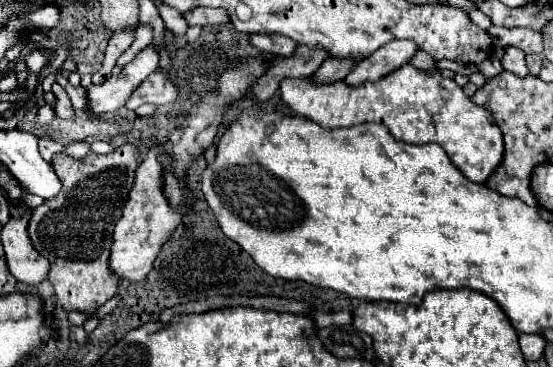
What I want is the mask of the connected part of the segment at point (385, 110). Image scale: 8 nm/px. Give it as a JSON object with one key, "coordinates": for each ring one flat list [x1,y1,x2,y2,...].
{"coordinates":[[403,65,381,81,365,83,357,89,343,85,343,81,313,85,307,79,285,79,281,81,281,99,297,115,313,119,325,129,383,123,397,141,417,145,437,143,465,177,475,183,485,183,497,171,505,155,503,135,493,115,475,105,453,79,445,79,437,71,421,71,413,65]]}

